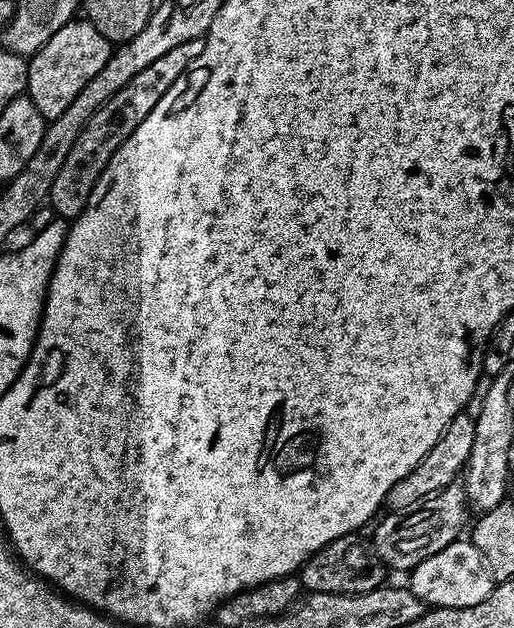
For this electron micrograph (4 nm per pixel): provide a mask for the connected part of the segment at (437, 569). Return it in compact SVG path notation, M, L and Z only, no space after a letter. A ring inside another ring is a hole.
M469 539L454 541L449 543L449 547L445 547L445 551L437 551L437 555L429 555L429 559L417 563L417 567L410 570L409 577L411 577L409 588L413 591L413 595L417 595L417 599L421 599L424 606L436 609L473 607L485 600L495 590L497 584L495 578L491 576L491 569L485 563L481 551L477 551L477 547Z

